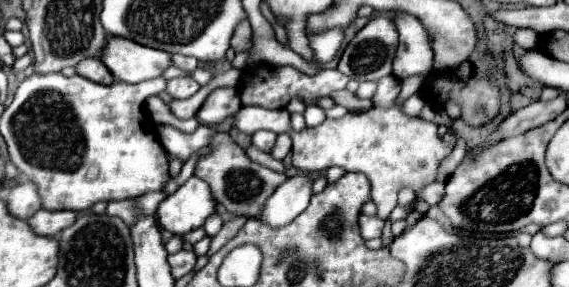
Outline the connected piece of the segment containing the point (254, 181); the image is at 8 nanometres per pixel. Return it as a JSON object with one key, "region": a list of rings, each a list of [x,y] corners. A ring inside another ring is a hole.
{"region":[[[215,133],[211,143],[211,153],[201,155],[195,165],[195,177],[209,183],[213,197],[231,213],[243,217],[259,217],[265,201],[273,195],[273,191],[287,179],[283,173],[271,171],[263,165],[253,163],[247,153],[229,137],[229,133]]]}

